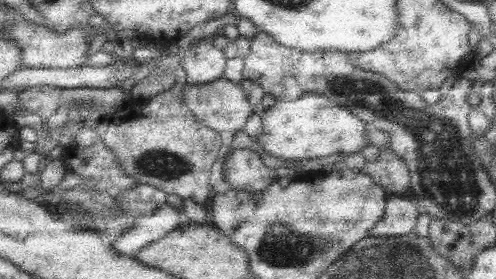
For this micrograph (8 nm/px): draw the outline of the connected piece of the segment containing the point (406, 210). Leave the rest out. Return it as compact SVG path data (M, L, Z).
M388 196L385 212L369 235L380 238L412 234L421 212L420 207L409 197Z

